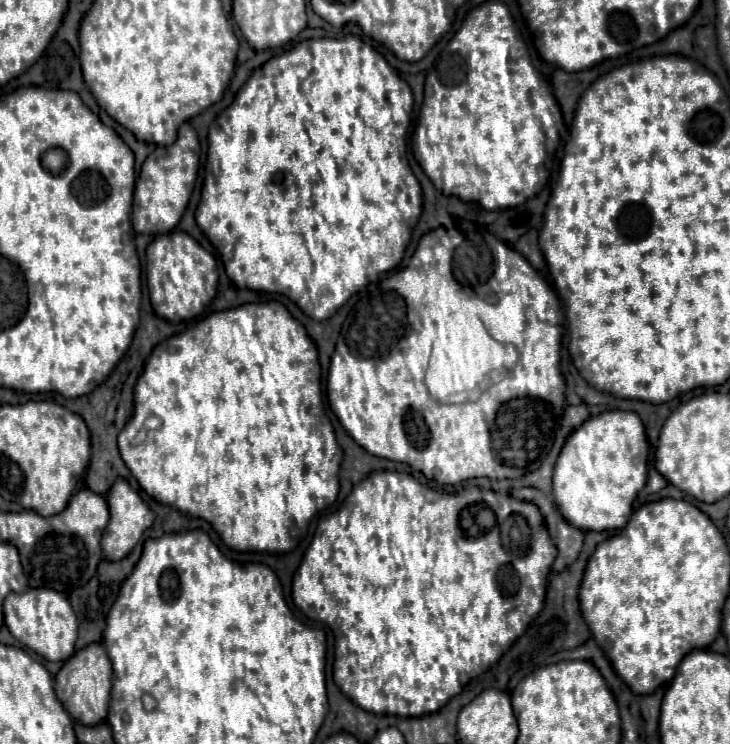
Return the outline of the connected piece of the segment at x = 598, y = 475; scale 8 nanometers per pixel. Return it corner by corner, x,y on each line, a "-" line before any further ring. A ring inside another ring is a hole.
602,412
586,420
566,440
554,466
554,502
564,520
578,530
624,528
636,494
646,484
648,442
636,412

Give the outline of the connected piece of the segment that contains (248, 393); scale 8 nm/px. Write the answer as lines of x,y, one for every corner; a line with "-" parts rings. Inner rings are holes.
266,302
266,304
244,304
240,308
224,310
224,312
214,312
208,318
204,318
198,326
188,328
182,334
170,336
164,342
160,342
142,372
142,376
136,382
136,394
134,394
134,416
130,422
124,426
124,430
118,436
118,448
122,454
122,460
130,468
132,476
138,480
138,484
144,488
144,492
152,498
156,498
162,504
168,504
184,514
204,518
206,522
212,524
212,528
218,532
222,542
236,550
236,552
270,552
270,554
282,554
290,552
294,548
290,530
292,528
306,528
312,516
318,510
324,510
326,506
334,504
338,498
338,468
342,462
342,450
334,438
334,432
328,424
324,424
322,418
322,396
320,396
320,386
312,378
314,368
318,370
318,352
314,342
308,338
306,330
292,320
288,310
280,302
-
143,426
143,435
146,436
144,442
138,446
132,446
132,442
138,436
138,430

